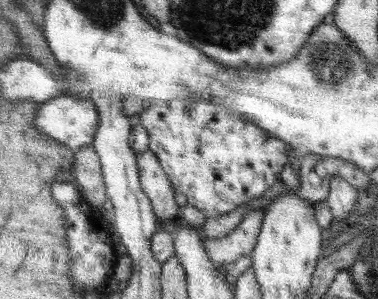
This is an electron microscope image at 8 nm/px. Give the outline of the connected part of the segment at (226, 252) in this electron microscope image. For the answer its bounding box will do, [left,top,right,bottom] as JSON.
[202,209,266,270]

